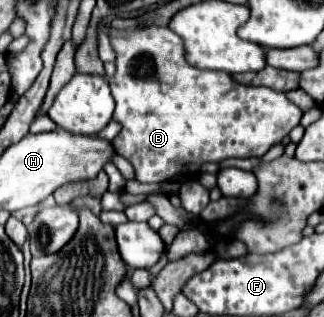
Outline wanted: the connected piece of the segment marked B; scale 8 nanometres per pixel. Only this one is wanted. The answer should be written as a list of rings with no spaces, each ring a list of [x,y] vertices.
[[[147,26],[145,30],[129,30],[129,34],[111,30],[109,38],[117,54],[117,72],[109,80],[111,94],[117,104],[113,120],[123,126],[111,144],[133,164],[135,180],[139,182],[161,184],[175,176],[195,178],[205,162],[221,162],[225,158],[259,158],[271,146],[283,142],[303,116],[301,108],[295,106],[283,92],[235,84],[225,72],[191,66],[185,60],[183,40],[179,40],[169,28]]]

